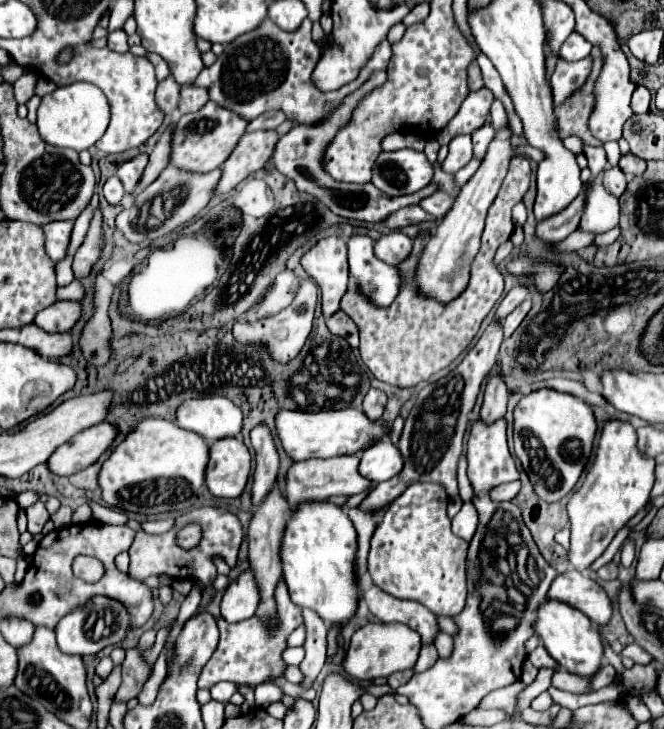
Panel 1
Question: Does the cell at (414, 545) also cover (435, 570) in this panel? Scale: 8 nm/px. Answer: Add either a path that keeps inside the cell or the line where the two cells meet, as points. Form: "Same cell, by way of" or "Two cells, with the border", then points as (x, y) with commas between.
Same cell, by way of (417, 564)

